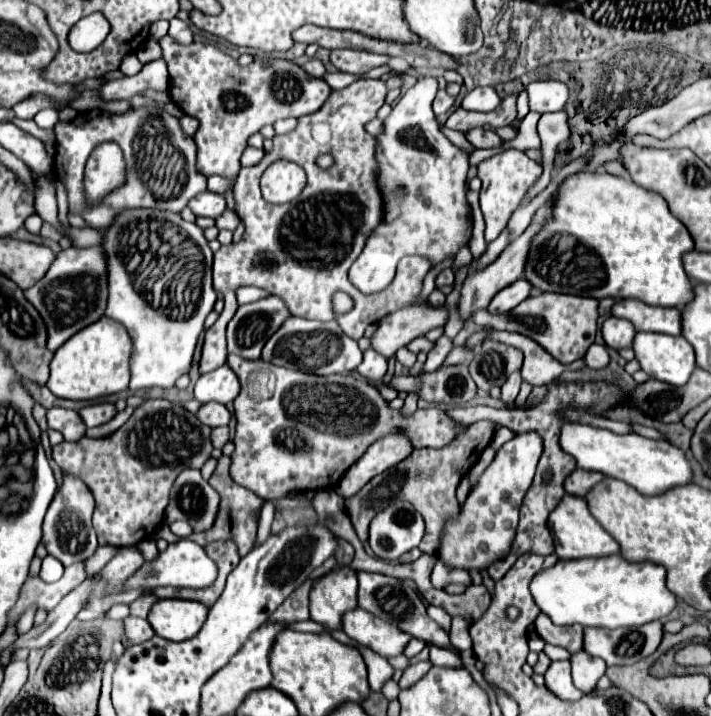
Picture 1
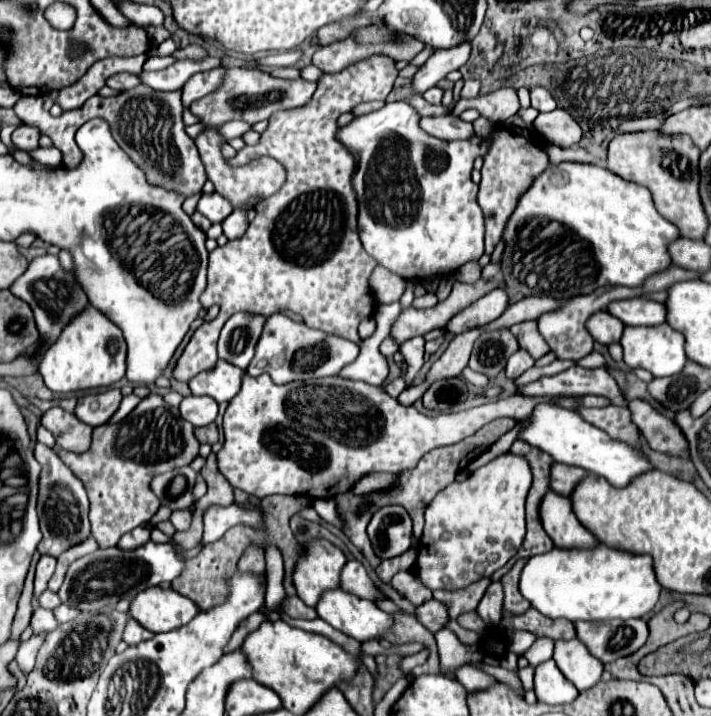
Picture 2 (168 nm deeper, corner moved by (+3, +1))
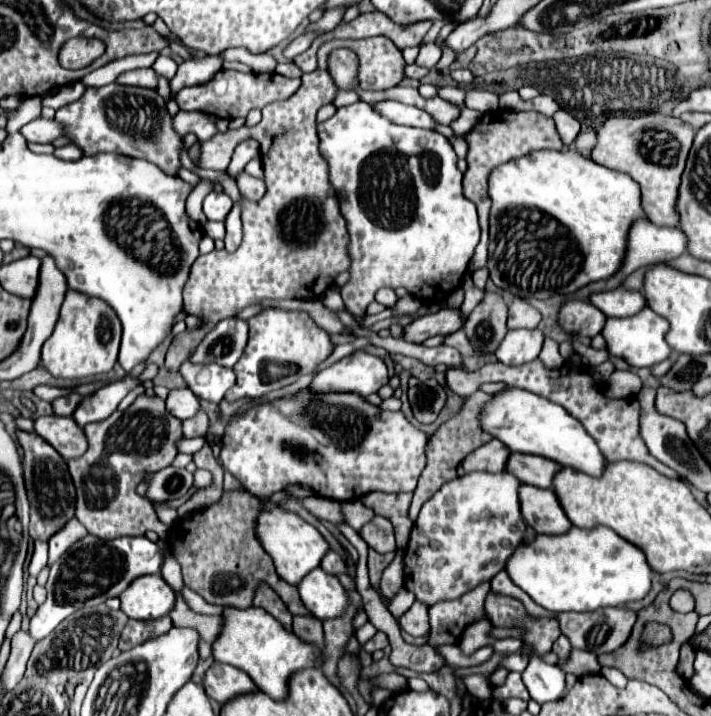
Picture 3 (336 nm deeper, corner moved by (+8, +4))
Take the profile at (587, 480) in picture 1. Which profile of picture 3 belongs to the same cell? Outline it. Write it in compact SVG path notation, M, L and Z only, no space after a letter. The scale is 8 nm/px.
M511 453L507 459L505 469L513 473L521 483L535 485L541 489L551 489L553 475L561 469L551 459L539 457L539 455L525 455L525 453Z

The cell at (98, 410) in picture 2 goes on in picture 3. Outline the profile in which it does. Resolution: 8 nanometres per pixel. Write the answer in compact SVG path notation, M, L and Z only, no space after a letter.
M125 377L117 383L111 383L99 391L95 391L93 395L85 397L85 401L75 409L73 419L77 421L79 427L85 427L87 423L95 423L101 419L107 419L119 405L119 401L137 385L141 385L139 379L131 379Z

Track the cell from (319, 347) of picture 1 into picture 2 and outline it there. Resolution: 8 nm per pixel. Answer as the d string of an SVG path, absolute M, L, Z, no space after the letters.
M280 312L274 316L268 316L264 324L264 332L260 336L260 342L256 346L254 360L248 366L250 376L258 374L270 374L270 378L276 384L286 384L292 380L310 380L310 378L322 378L322 376L334 376L338 374L346 364L356 360L360 352L360 346L344 340L340 336L328 334L324 330L308 328L302 322L296 322Z

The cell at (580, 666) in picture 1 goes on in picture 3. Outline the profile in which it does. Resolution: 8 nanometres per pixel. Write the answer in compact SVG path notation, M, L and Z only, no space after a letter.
M559 635L559 639L553 643L553 653L557 653L559 661L567 659L569 657L569 651L571 651L571 645L569 645L569 639L565 635Z

